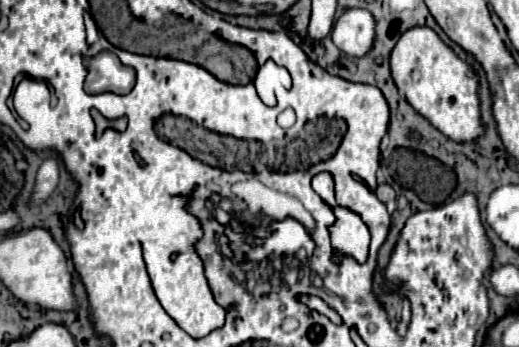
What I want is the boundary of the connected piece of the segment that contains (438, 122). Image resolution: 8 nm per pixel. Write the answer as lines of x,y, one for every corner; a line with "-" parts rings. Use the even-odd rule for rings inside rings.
414,27
402,35
402,39
396,43
392,55
390,55
390,69
392,69
392,79
396,87
406,95
408,103
422,115
426,117
438,131
442,131
448,139
456,143
470,143
476,141
478,137
484,135
484,125
480,117
480,97
478,97
478,85
480,79
476,77
474,69
460,59
440,37
436,31
430,27

